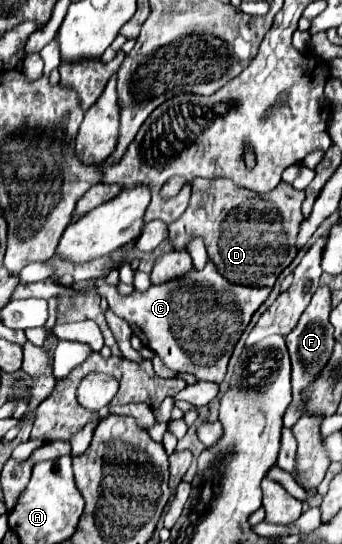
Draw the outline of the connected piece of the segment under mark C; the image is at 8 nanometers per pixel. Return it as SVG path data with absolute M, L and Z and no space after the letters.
M208 262L204 270L194 270L160 286L150 286L146 292L120 296L114 288L116 286L108 286L100 292L100 296L106 298L108 308L126 318L134 334L154 350L170 370L190 372L206 382L224 380L236 342L252 314L270 294L270 288L250 288L228 282L218 274L212 262Z

